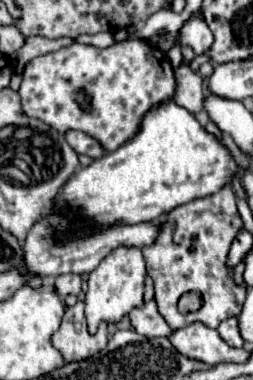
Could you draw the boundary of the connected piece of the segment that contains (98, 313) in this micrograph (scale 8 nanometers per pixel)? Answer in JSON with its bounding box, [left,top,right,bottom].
[84,246,146,334]

